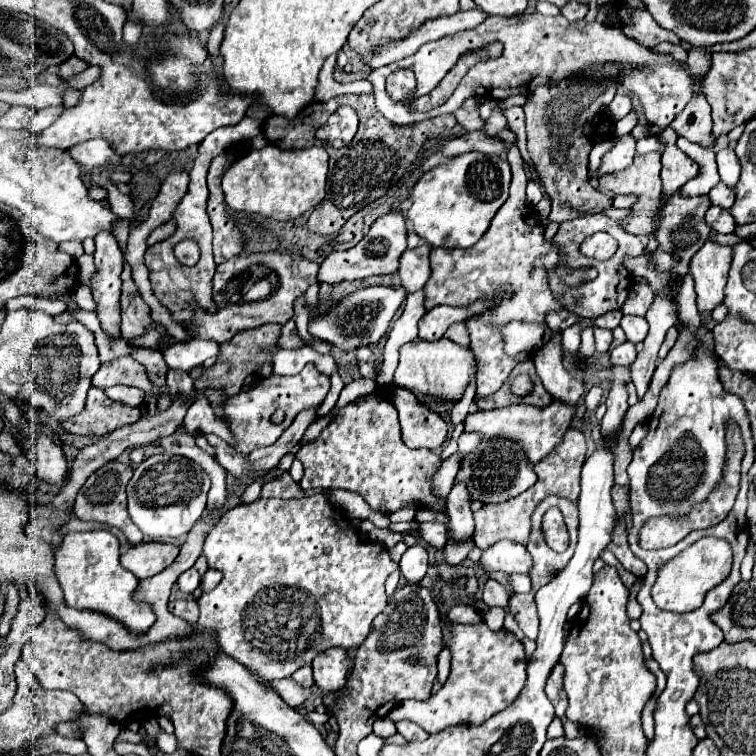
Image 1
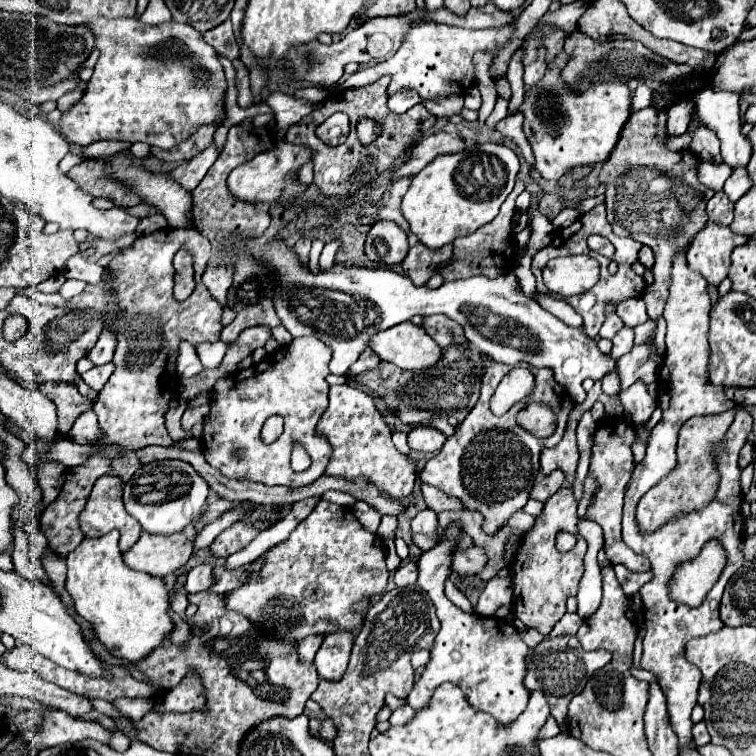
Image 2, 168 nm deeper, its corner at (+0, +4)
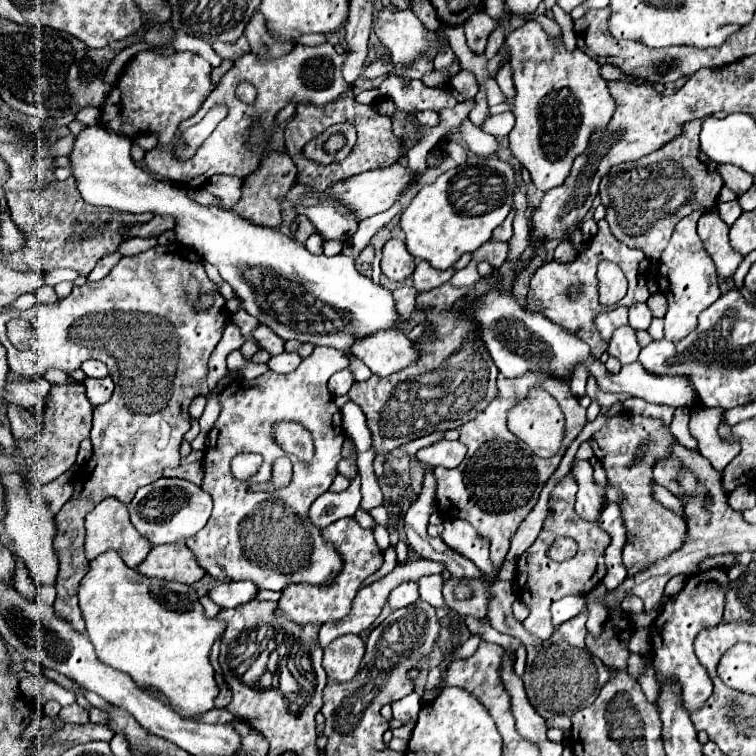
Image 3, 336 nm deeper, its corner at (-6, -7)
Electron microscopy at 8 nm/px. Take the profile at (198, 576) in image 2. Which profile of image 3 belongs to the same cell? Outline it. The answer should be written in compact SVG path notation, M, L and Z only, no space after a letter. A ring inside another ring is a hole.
M216 582L210 586L208 596L220 608L236 608L256 596L258 588L252 582Z

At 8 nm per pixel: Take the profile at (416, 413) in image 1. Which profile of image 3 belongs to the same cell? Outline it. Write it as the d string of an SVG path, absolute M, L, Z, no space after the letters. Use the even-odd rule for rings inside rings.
M440 440L438 444L432 444L428 448L422 448L416 452L416 458L422 464L428 466L444 466L444 468L456 468L466 456L466 448L460 442L448 442Z

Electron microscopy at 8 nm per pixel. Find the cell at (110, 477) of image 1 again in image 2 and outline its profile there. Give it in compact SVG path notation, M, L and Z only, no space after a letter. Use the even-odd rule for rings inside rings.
M106 475L106 477L100 477L96 483L94 483L94 489L92 489L92 495L84 507L84 511L80 513L80 529L84 533L84 537L90 537L90 539L96 539L96 537L102 537L106 535L108 531L112 529L118 529L120 531L120 551L128 551L136 541L138 537L142 535L142 527L138 525L138 521L126 513L124 509L124 503L122 503L122 481L118 477L112 477L112 475Z

